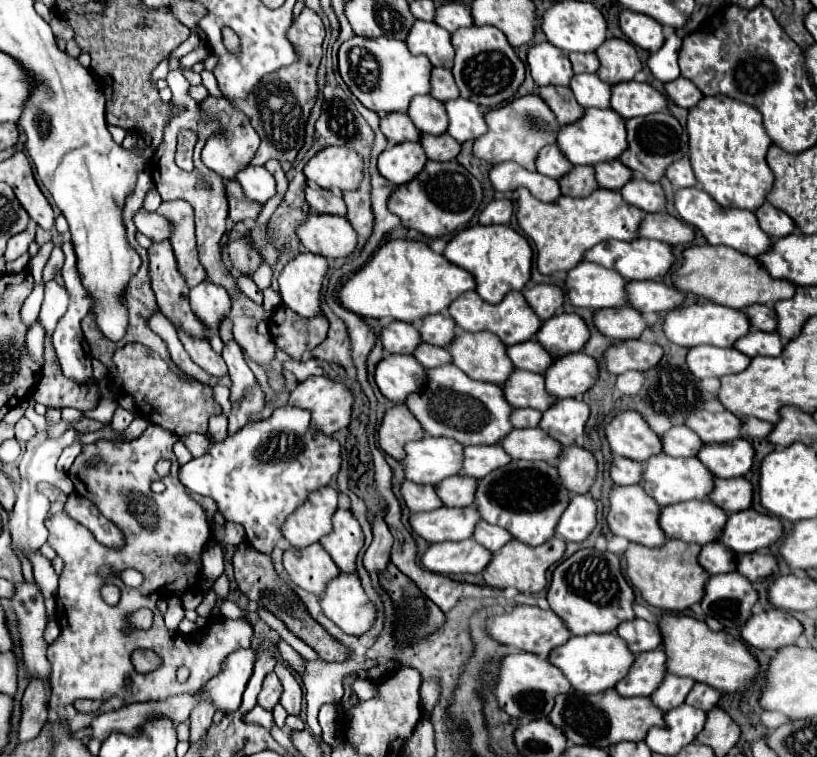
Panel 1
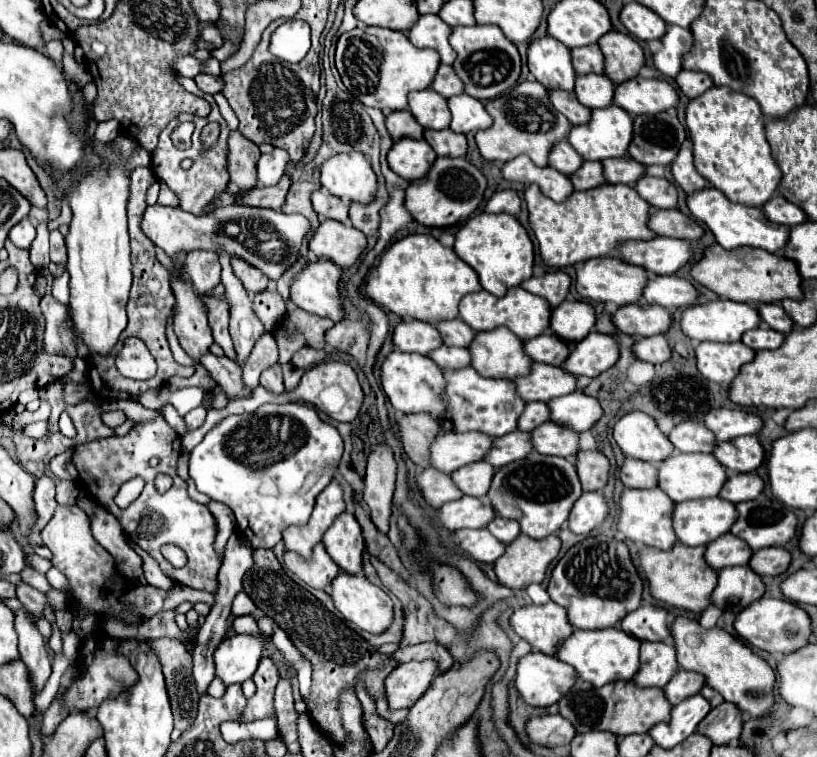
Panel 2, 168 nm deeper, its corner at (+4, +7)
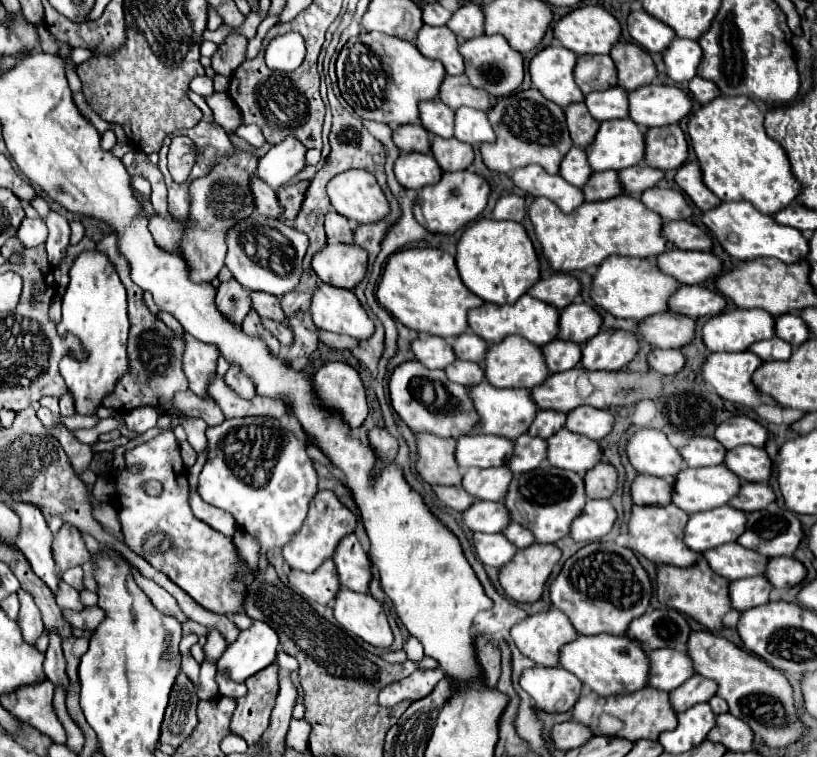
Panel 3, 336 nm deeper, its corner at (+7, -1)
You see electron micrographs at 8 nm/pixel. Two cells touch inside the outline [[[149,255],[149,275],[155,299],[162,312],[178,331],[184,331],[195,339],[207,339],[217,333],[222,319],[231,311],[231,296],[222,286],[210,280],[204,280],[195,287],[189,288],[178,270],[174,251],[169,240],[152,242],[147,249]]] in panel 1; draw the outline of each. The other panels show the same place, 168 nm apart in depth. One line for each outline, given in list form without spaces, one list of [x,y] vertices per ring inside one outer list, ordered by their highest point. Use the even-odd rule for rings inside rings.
[[[169,240],[152,242],[152,246],[147,251],[149,255],[149,275],[159,311],[172,322],[176,330],[184,331],[195,339],[209,338],[208,326],[204,325],[201,318],[197,317],[192,311],[189,303],[189,287],[184,281],[184,277],[179,273],[178,264],[175,261],[174,251]]]
[[[207,279],[189,288],[189,303],[194,314],[208,326],[210,335],[217,333],[220,322],[231,311],[230,294]]]

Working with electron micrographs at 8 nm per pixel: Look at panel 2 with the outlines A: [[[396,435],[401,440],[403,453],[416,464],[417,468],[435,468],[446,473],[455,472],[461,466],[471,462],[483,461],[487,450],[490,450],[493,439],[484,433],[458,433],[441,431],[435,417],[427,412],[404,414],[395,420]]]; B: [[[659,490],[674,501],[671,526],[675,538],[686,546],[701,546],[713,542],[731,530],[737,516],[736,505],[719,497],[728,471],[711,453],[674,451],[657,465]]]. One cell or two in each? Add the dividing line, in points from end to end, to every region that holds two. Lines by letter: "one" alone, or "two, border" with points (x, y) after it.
A: two, border (440, 431), (433, 437), (428, 447), (428, 462), (430, 466)
B: two, border (718, 496), (690, 498), (675, 503)

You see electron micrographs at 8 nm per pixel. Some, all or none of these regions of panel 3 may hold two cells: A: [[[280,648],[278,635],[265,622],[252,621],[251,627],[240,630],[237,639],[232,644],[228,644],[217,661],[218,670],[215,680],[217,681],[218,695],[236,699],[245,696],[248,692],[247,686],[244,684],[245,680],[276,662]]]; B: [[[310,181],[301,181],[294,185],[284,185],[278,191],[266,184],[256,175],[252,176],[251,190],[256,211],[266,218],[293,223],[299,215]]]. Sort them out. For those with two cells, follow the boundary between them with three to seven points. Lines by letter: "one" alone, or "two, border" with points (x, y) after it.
A: two, border (218, 670), (223, 670), (235, 681), (243, 683)
B: two, border (276, 191), (277, 200), (282, 208), (281, 216), (285, 220)

